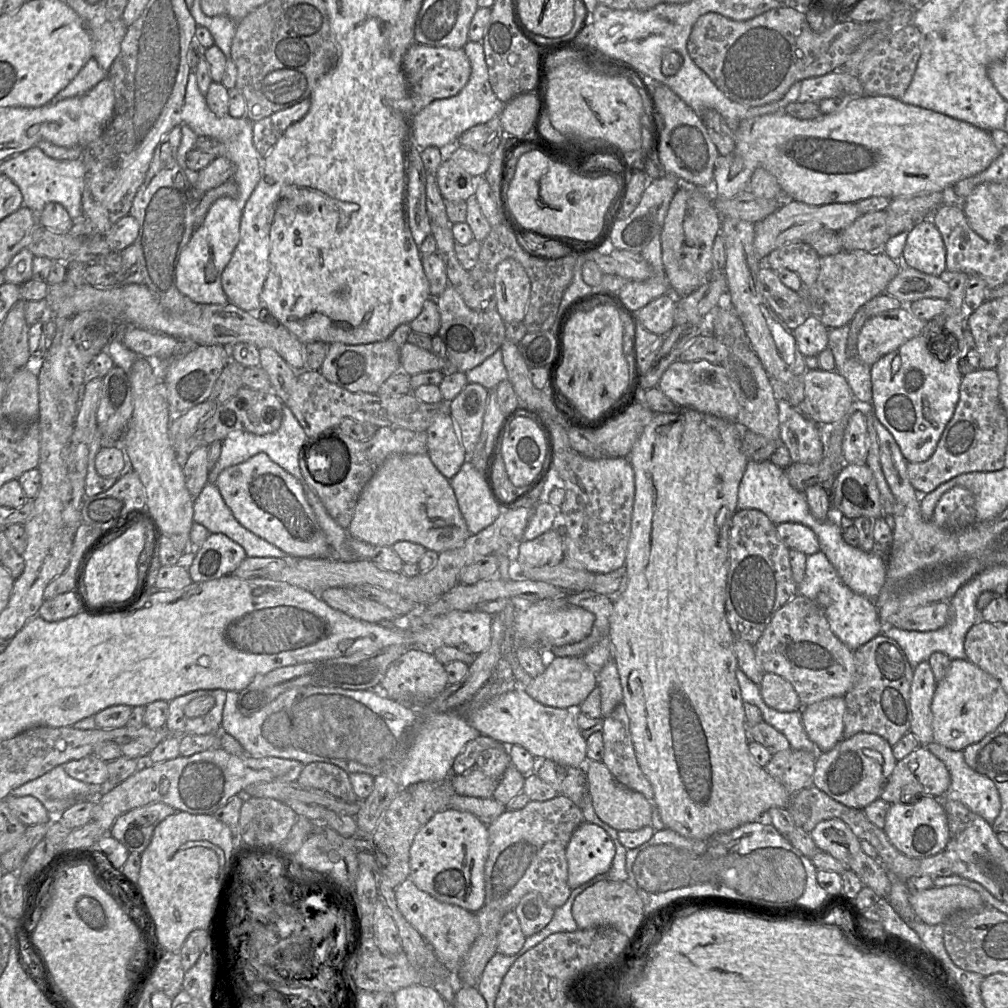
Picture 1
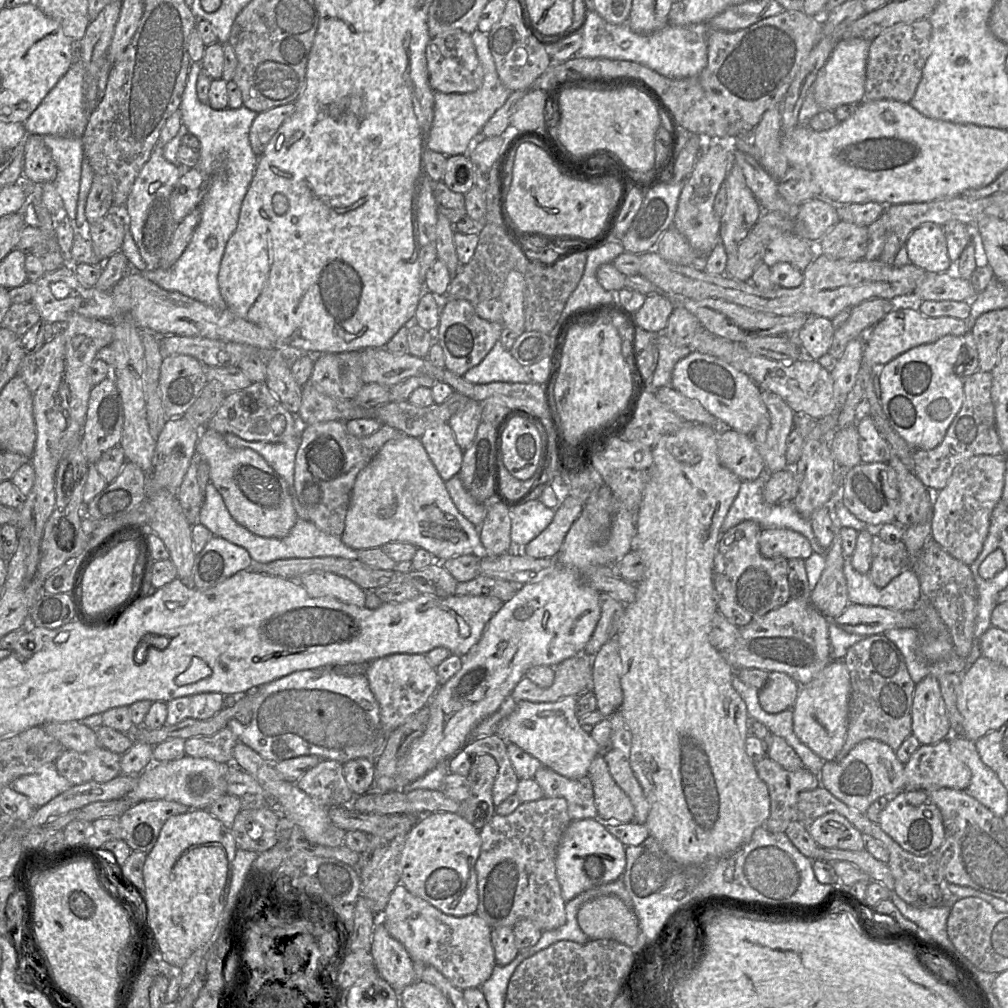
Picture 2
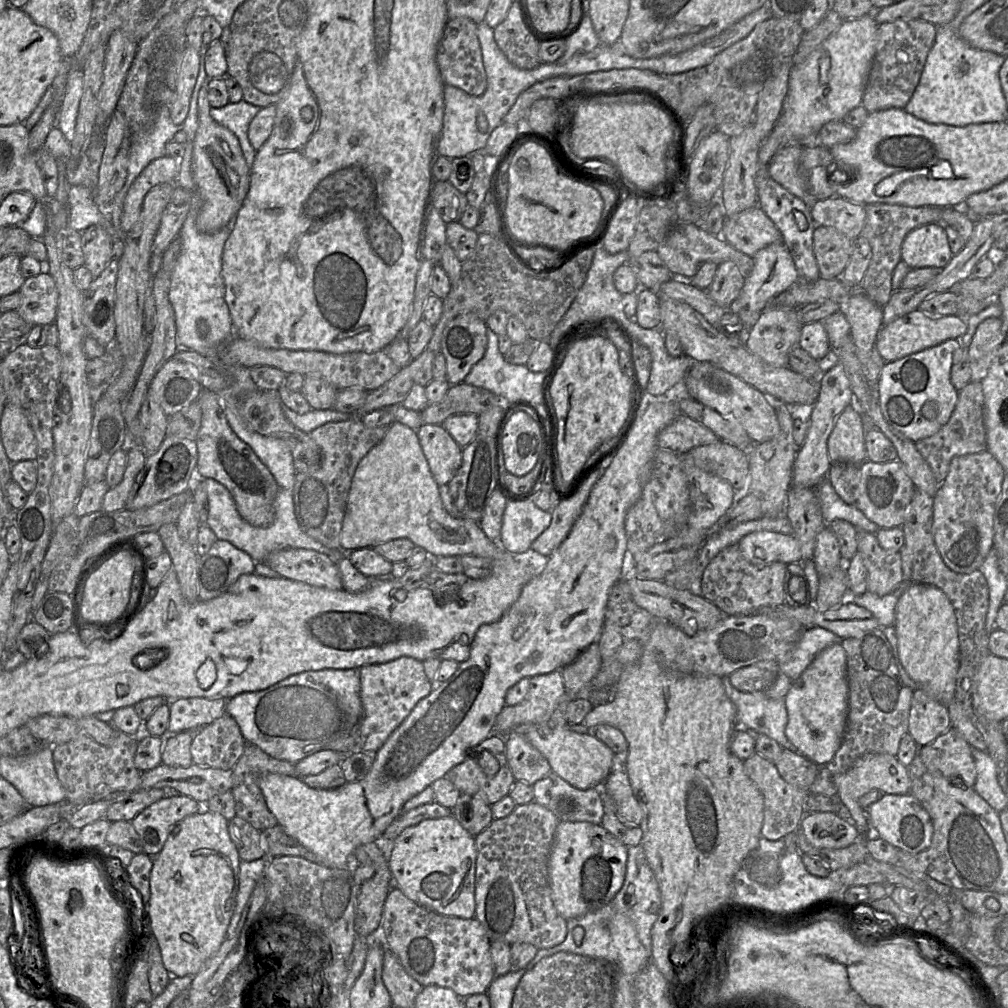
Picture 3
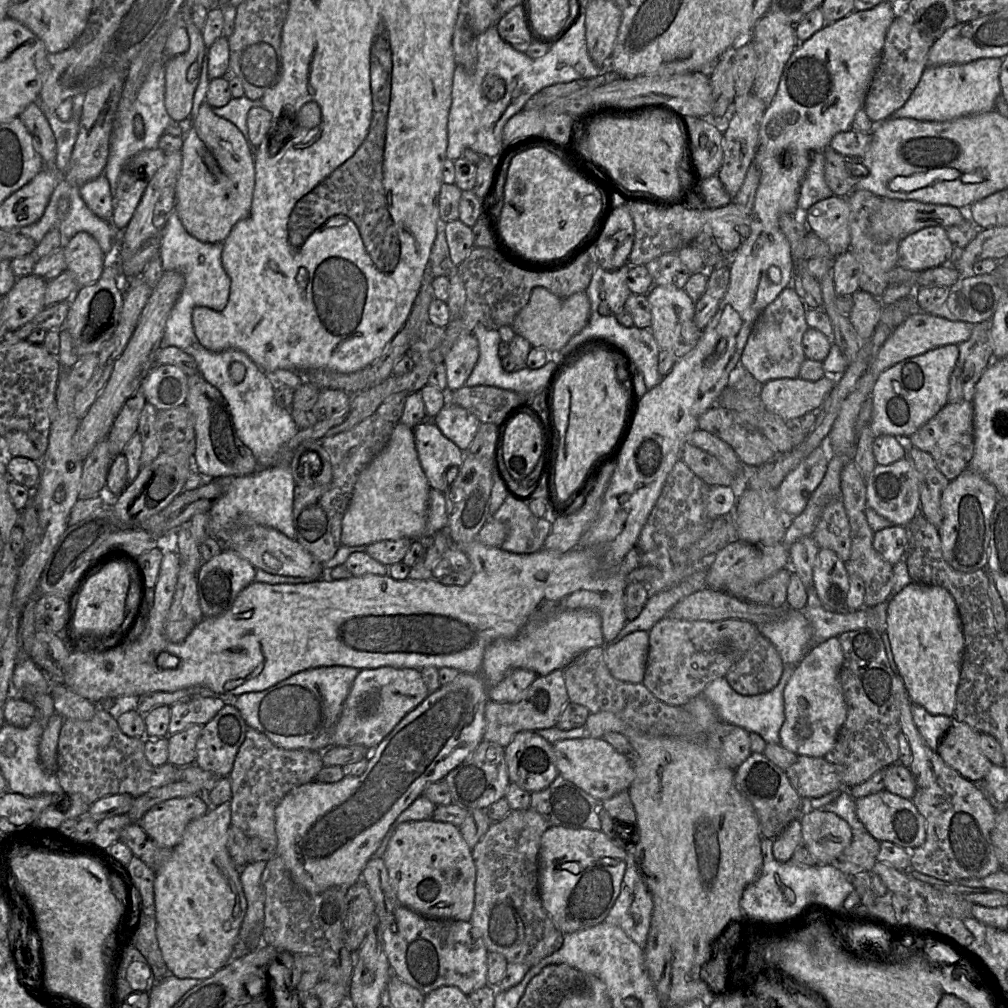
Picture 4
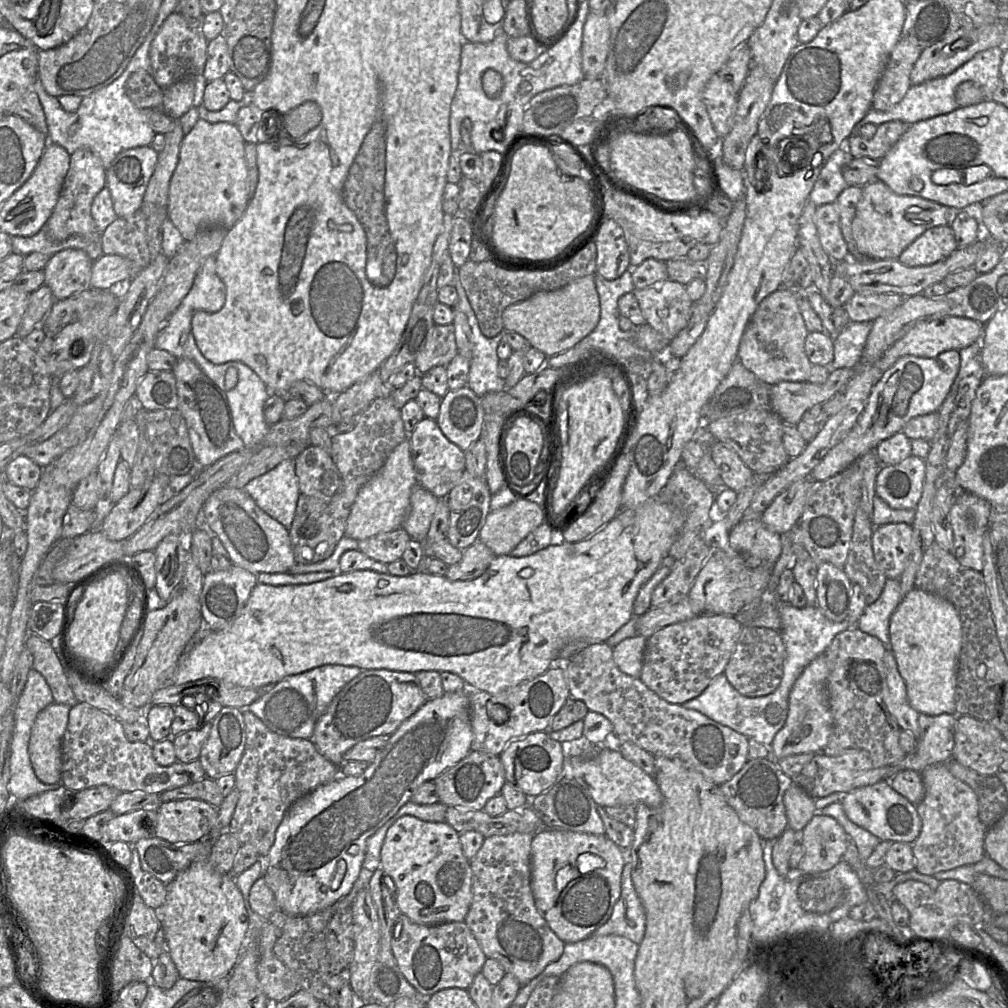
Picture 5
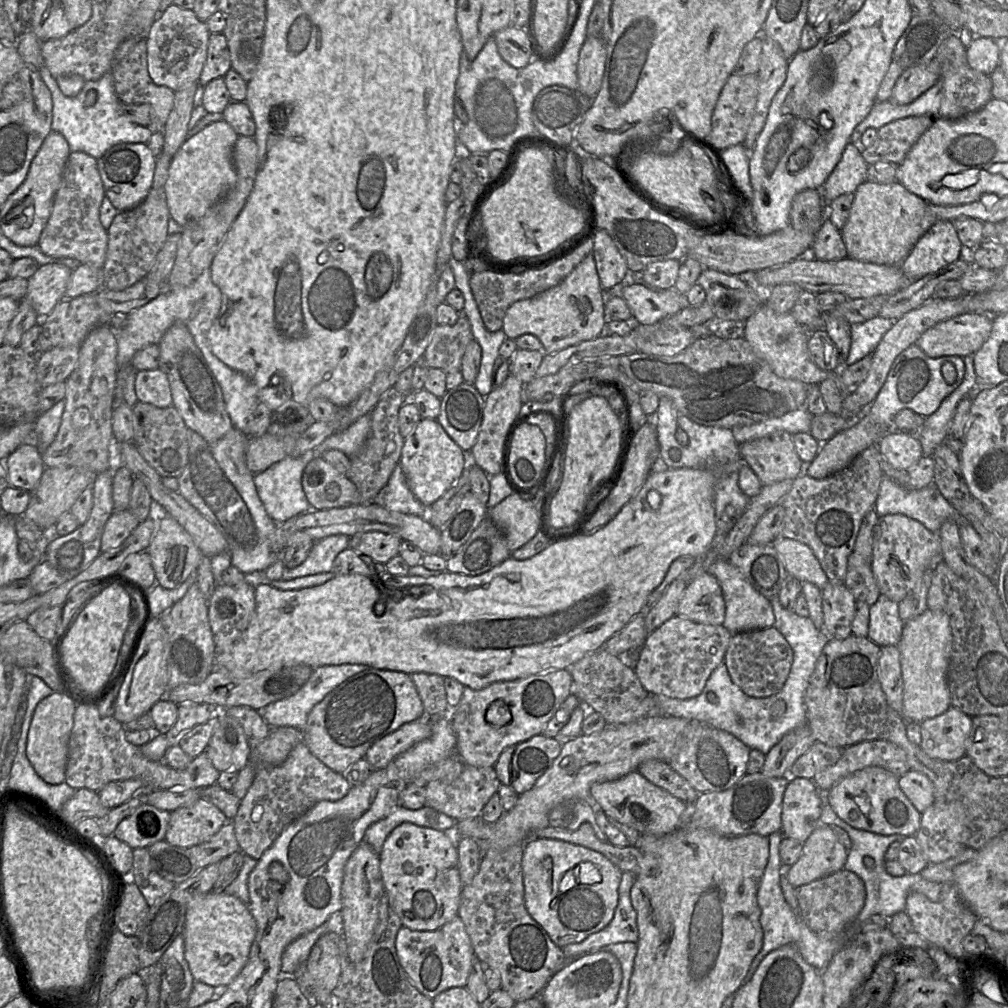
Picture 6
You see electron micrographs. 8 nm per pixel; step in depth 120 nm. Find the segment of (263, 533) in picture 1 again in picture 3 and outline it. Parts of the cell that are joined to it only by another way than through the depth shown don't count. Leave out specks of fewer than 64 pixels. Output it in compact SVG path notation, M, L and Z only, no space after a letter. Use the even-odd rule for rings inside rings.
M203 389L197 399L201 411L201 426L196 438L197 478L212 478L231 493L237 511L249 524L269 527L274 521L274 500L280 489L275 478L252 448L243 442L227 421L222 398L218 392Z

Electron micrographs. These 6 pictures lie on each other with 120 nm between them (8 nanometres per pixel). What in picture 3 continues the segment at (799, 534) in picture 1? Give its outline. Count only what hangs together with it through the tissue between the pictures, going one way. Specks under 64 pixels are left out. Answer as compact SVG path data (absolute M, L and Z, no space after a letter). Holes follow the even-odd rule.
M754 531L742 537L737 544L743 557L756 566L773 562L783 562L786 565L801 562L800 545L792 534Z

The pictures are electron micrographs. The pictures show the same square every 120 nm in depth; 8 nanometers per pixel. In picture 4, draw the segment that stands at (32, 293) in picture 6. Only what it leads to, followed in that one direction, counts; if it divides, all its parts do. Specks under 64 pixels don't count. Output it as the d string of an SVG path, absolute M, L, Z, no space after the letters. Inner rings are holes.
M87 232L77 233L63 249L66 268L73 272L78 288L97 282L112 256L106 256L97 241Z

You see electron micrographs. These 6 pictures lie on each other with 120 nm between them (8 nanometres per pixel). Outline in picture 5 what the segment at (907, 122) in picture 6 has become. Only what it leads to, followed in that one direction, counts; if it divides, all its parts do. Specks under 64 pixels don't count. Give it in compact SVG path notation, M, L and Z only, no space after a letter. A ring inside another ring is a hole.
M890 121L877 126L871 138L851 135L846 148L853 158L870 158L881 160L893 148L911 124L901 121Z

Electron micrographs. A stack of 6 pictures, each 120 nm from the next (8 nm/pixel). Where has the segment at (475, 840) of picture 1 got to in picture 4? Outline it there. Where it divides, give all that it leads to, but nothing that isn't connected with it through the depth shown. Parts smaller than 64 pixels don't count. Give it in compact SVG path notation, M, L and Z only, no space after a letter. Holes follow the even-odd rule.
M432 819L404 822L394 832L382 858L401 905L428 918L470 921L476 867L472 849L458 827Z

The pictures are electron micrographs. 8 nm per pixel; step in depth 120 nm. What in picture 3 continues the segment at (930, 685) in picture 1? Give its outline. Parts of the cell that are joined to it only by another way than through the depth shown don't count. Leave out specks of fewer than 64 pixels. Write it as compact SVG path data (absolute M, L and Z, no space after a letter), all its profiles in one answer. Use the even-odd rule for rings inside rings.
M922 688L913 690L908 719L908 734L911 735L918 747L927 745L951 727L947 707L930 697Z

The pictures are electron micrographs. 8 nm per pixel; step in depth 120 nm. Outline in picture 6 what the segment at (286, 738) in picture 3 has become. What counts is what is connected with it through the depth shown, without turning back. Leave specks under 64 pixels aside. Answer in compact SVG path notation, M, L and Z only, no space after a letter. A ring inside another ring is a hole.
M361 664L323 665L317 667L313 669L308 681L295 694L272 702L264 709L258 709L258 711L260 711L271 728L291 726L302 730L303 732L308 715L313 707L321 702L327 694L333 691L341 683L367 668L368 666Z

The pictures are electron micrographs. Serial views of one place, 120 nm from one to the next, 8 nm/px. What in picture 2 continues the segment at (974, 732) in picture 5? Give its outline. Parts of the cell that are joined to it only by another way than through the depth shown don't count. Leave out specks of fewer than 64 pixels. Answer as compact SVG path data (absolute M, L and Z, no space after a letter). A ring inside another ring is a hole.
M947 738L935 744L920 744L904 763L904 774L903 790L965 790L971 779L970 769L953 754Z

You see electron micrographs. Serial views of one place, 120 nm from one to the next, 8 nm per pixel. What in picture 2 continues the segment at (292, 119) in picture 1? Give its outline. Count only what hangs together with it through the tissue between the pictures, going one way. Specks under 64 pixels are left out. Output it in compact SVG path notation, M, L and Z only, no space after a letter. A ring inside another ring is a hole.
M288 103L257 115L249 132L250 144L256 155L260 157L273 135L282 123L293 114L294 110L295 104Z

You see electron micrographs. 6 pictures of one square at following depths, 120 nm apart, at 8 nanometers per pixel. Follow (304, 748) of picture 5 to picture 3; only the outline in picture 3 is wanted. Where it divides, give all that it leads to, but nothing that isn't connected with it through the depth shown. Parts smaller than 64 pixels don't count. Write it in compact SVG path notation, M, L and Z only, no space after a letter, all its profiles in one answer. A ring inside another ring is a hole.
M246 742L244 751L236 765L232 769L233 772L233 787L231 792L235 799L236 816L243 818L249 822L254 828L263 831L265 829L277 825L277 819L269 810L266 800L259 787L259 778L268 773L277 773L288 776L296 776L295 764L278 760L252 743Z

